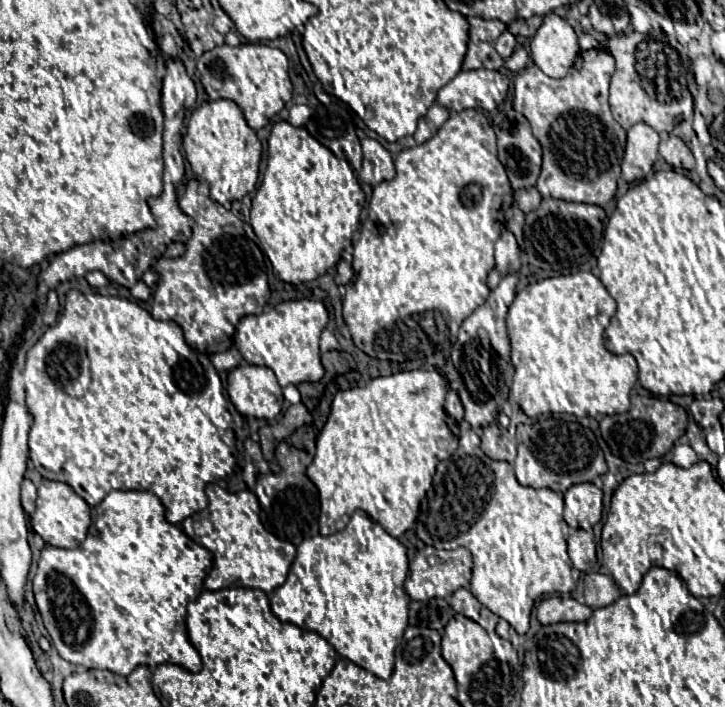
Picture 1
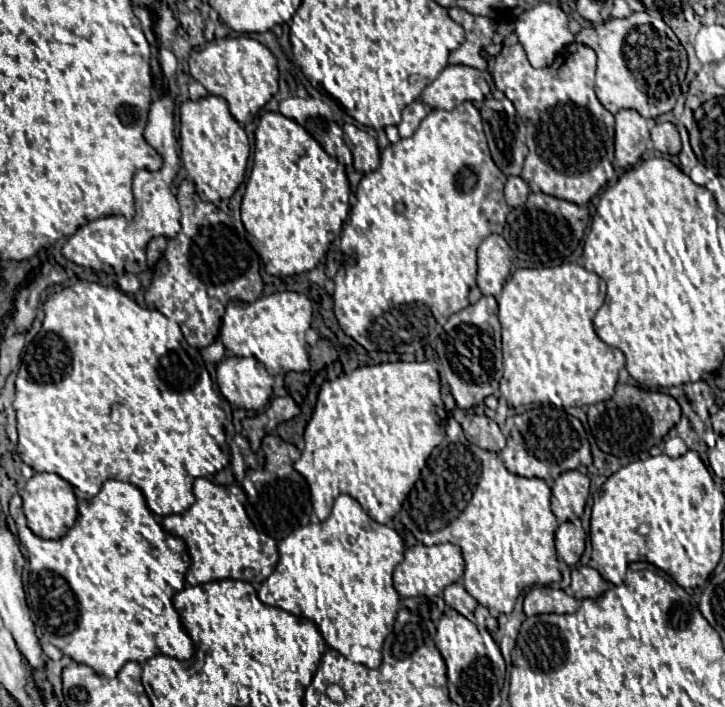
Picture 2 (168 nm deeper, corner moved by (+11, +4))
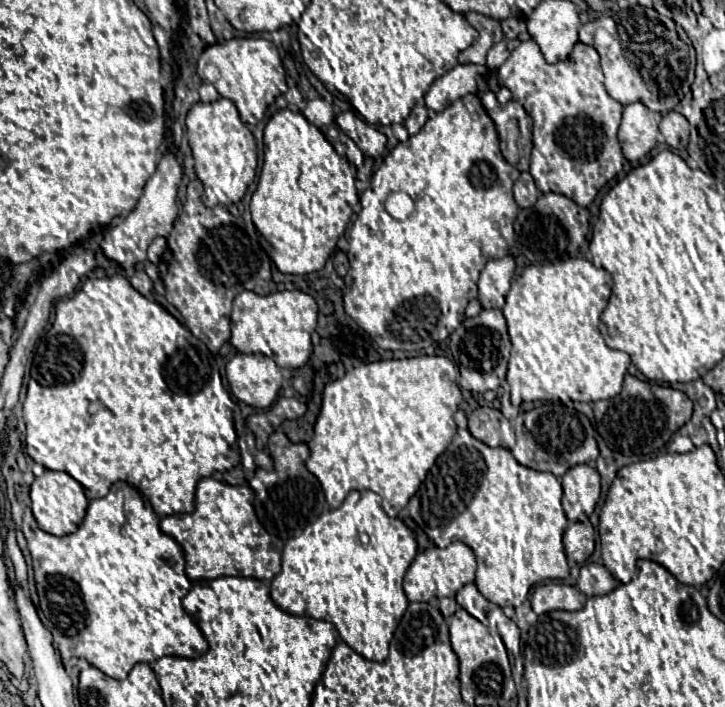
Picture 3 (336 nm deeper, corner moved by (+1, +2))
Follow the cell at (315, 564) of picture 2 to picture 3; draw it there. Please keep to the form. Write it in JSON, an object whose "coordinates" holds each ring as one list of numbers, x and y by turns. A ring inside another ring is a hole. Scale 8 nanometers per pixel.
{"coordinates":[[350,491,338,509,320,515,298,537,286,543,282,571,270,585,270,597,280,609,300,617,330,621,338,629,342,641,370,661,384,661,388,657,390,639,408,607,402,577,416,557,416,539,412,531,400,519,390,519,380,501,380,495,372,491]]}

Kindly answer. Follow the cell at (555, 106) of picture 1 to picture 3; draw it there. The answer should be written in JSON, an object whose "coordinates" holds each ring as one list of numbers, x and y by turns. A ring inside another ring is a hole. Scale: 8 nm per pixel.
{"coordinates":[[530,39,520,43,518,49,510,53,506,63,498,69,502,83,510,89,512,97,522,103,522,107,528,111,528,115,534,119,534,149,530,159,530,175,536,183,546,181,550,191,560,193,580,207,588,207,598,191,618,177,622,173,622,149,618,143,618,127,622,119,622,105,612,99,604,89,604,75,600,69,600,55,594,47,578,43,570,57,564,61,558,61,554,65,548,65,538,49,538,45]]}

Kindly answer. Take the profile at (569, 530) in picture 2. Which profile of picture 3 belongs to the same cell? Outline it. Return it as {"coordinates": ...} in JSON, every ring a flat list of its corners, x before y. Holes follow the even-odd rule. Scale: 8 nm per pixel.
{"coordinates":[[570,523,568,529,564,531,564,549,572,561,576,561,578,565,584,565,586,559,594,551,594,529,592,529,592,525]]}

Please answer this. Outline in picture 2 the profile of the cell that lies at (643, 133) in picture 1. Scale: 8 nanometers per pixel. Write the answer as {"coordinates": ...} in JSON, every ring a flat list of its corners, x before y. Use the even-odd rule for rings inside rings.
{"coordinates":[[622,109,614,117,616,117,616,159,614,163,626,169,626,167,636,165,648,147,648,141,650,141,648,121,634,109]]}

